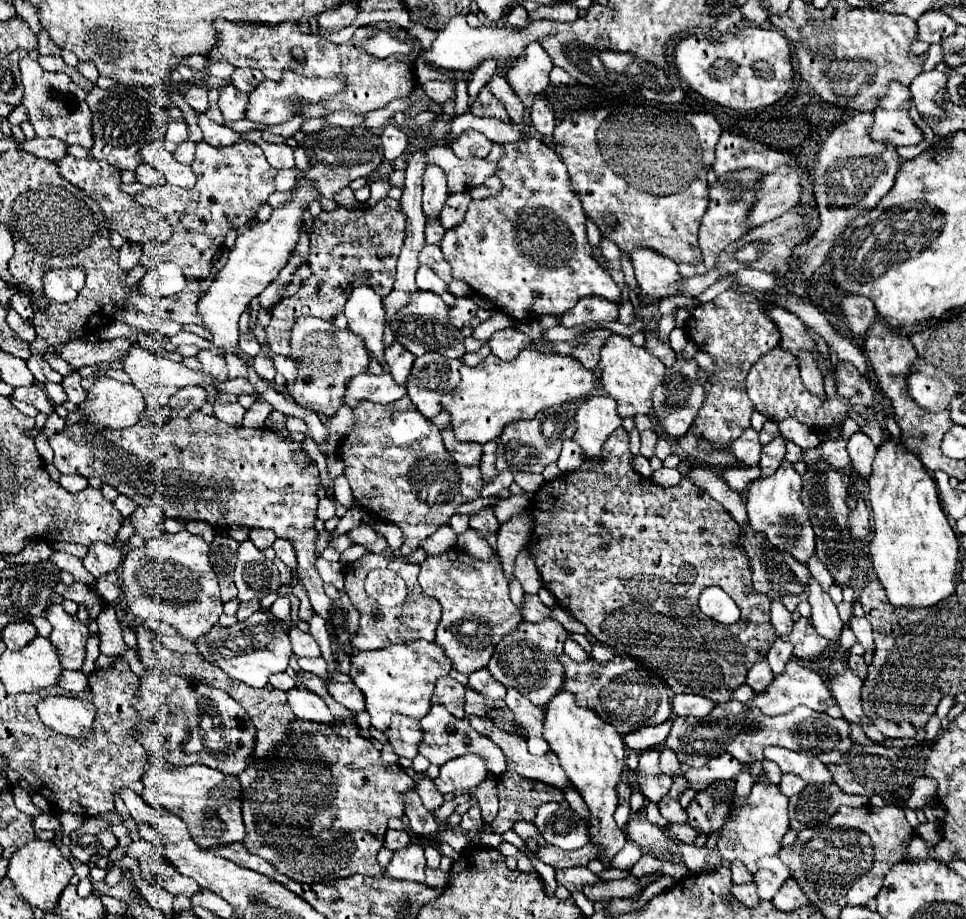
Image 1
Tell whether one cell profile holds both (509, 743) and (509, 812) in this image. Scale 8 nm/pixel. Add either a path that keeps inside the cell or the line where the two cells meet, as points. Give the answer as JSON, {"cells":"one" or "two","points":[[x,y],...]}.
{"cells":"two","points":[[507,770],[515,771],[518,775],[528,779],[549,783],[554,787],[559,787],[559,790],[563,790]]}

